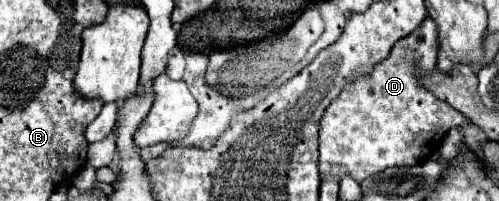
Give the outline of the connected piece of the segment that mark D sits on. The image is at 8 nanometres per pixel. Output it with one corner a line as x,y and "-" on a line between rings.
428,18
414,34
402,38
394,44
390,56
378,62
370,74
354,76
340,92
340,96
326,108
320,120
320,160
318,170
320,178
334,176
342,180
344,176
354,178
362,184
366,178
390,168
390,166
416,166
422,164
430,154
434,154
452,126
470,124
470,120
454,110
450,104
438,100
430,90
426,90
420,82
424,72
434,72
438,58
438,28

